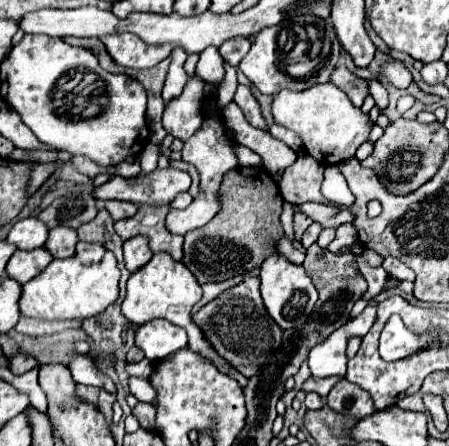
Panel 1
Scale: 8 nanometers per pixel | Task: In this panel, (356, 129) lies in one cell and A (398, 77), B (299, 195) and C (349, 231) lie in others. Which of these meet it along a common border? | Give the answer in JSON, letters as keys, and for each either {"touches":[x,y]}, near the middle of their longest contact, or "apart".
{"A":"apart","B":{"touches":[314,158]},"C":"apart"}

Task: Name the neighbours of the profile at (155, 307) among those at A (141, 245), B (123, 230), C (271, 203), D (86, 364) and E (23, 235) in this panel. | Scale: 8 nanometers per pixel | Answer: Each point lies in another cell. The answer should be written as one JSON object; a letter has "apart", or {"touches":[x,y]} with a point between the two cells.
{"A":{"touches":[144,265]},"B":{"touches":[168,254]},"C":{"touches":[192,273]},"D":"apart","E":"apart"}

